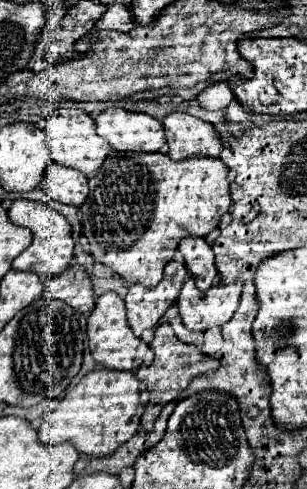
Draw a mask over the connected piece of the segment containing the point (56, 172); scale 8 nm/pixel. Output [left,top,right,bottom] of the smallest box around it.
[44,162,88,206]

